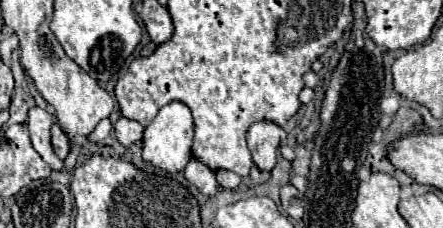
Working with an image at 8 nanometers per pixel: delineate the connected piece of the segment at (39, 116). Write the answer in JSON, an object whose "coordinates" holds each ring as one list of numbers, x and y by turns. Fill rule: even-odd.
{"coordinates":[[33,106,29,110,29,118,27,118,27,128,29,128,29,136,33,142,33,148,41,154,41,158,51,166,51,170,61,170,63,168,63,160,55,158,55,152,51,150,51,140,49,140,49,130,53,126,53,118,47,110]]}

